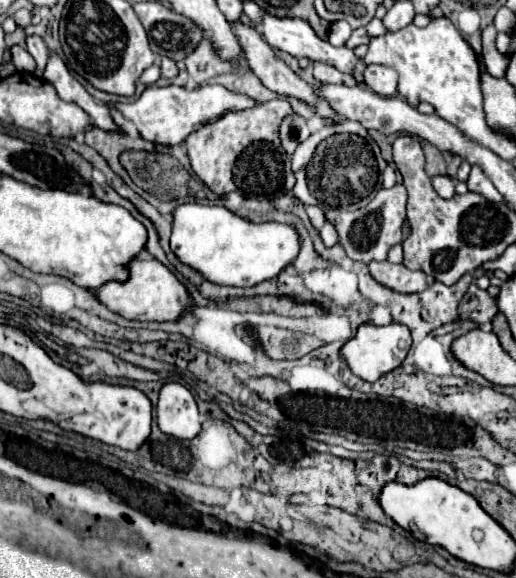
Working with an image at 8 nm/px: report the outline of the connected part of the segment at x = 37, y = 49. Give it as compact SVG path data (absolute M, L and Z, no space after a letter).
M30 35L28 39L26 39L26 49L28 49L28 53L36 59L36 71L34 71L34 75L38 77L38 79L44 79L44 67L46 67L46 61L48 61L48 55L50 55L50 51L48 51L48 47L44 45L44 41L38 37L38 35Z

